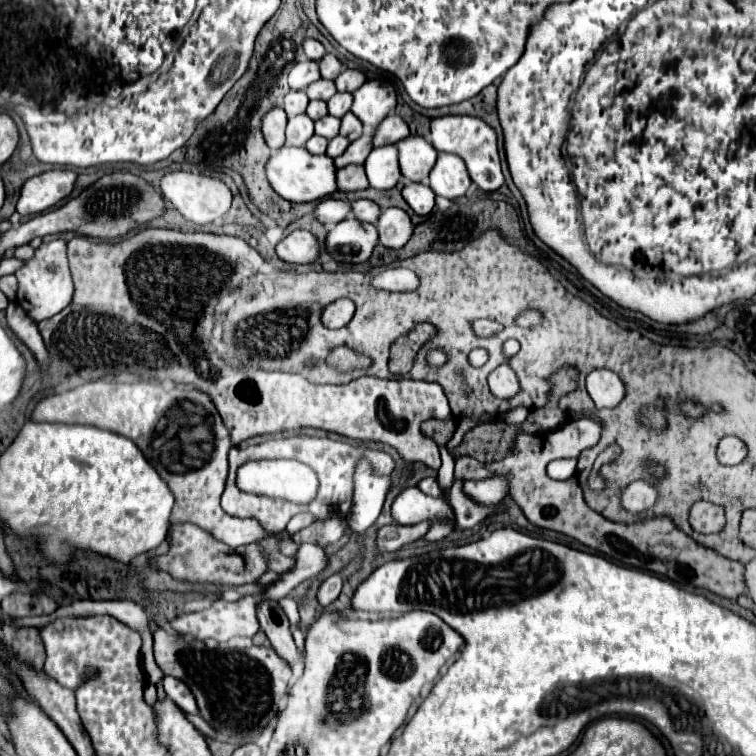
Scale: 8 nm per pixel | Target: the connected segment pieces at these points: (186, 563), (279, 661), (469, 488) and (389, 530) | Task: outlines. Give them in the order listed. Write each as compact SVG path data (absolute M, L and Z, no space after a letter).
M192 523L171 526L171 550L161 556L155 566L169 572L173 578L189 580L190 583L212 583L214 585L246 584L257 581L267 570L269 560L259 546L251 544L241 550L231 550L227 544L215 540L210 533Z
M163 628L155 630L155 662L157 666L169 674L179 678L181 682L185 682L199 706L199 712L203 714L203 718L221 734L231 734L229 738L247 738L247 736L255 736L255 732L259 728L265 726L269 712L277 710L279 700L283 698L283 694L287 692L287 682L291 678L291 668L289 664L273 650L273 648L263 648L263 646L251 646L245 650L209 650L207 646L203 646L203 642L195 640L191 644L187 644L183 638L173 636L169 632L165 632Z
M501 476L487 478L487 480L471 480L463 484L463 492L473 498L473 502L481 506L493 506L507 496L507 486Z
M431 520L419 522L417 526L395 526L395 524L383 526L379 530L377 548L379 548L379 552L395 552L403 544L409 544L417 538L423 538L429 528L431 528Z

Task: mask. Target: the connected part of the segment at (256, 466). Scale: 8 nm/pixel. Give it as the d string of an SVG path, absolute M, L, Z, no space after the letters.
M251 460L237 470L237 488L247 494L267 496L273 500L285 500L293 504L309 504L319 490L317 474L297 460Z

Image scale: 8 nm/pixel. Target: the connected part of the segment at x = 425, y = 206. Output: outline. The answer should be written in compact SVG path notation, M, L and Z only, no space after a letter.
M405 184L401 194L405 202L411 206L411 210L419 216L427 216L435 206L435 194L425 184Z

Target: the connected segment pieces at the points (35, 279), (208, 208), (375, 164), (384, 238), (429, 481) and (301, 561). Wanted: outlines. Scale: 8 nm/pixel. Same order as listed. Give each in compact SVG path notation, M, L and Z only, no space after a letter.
M53 238L51 242L43 242L37 248L35 256L31 260L27 260L23 264L23 268L19 268L15 272L15 276L19 280L17 302L25 308L25 312L35 322L47 320L49 316L55 316L57 312L67 308L71 304L73 290L75 290L69 262L67 262L67 240L65 238Z
M169 172L161 178L161 192L165 196L165 200L169 200L173 204L173 208L187 218L189 222L197 224L197 226L205 226L205 224L219 224L221 216L229 210L231 206L231 190L217 178L207 178L201 174L193 174L193 172Z
M395 146L373 148L365 160L365 172L371 188L391 190L401 178L397 164L397 148Z
M387 208L381 212L377 220L377 232L379 232L379 242L385 248L401 248L409 240L413 226L409 216L401 208Z
M425 478L425 480L421 480L421 482L419 482L419 488L421 488L421 492L425 492L425 494L429 494L429 496L441 496L441 490L439 490L439 484L437 484L435 478Z
M299 544L297 566L327 566L327 556L315 544Z

